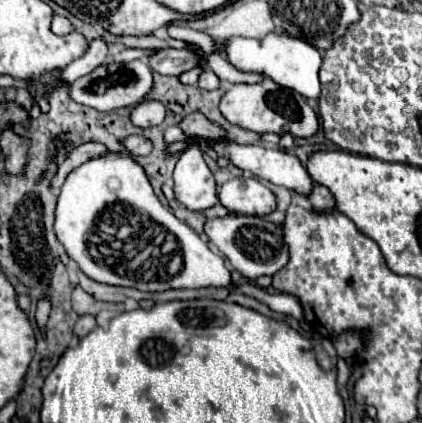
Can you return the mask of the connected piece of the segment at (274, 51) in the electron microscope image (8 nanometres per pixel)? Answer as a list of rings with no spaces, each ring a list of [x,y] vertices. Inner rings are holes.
[[[267,34],[261,40],[255,38],[229,38],[225,42],[227,60],[245,72],[259,72],[269,76],[279,86],[297,90],[305,98],[317,100],[321,96],[319,88],[319,66],[321,66],[321,54],[317,48],[309,46],[307,42],[301,42],[299,38],[291,38],[287,34]]]

